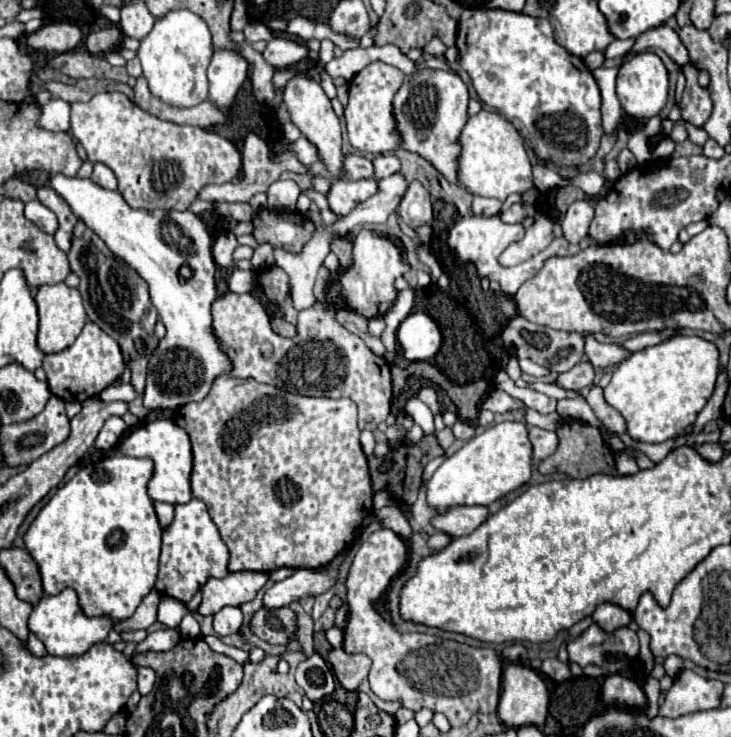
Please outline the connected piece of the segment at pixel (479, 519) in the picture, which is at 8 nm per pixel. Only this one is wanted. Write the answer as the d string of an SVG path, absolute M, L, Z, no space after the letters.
M452 506L450 510L436 514L430 524L440 530L450 534L452 538L456 536L464 536L474 532L488 516L488 508L486 506Z

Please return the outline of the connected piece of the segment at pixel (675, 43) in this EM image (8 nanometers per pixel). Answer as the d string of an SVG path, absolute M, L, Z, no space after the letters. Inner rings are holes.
M666 24L656 26L652 30L640 34L638 40L636 40L636 44L634 44L634 48L632 48L632 52L624 58L624 62L630 60L632 56L636 56L638 52L646 50L646 48L660 48L660 50L664 50L678 66L684 66L684 64L690 62L686 46L678 38L678 34L670 26L666 26Z

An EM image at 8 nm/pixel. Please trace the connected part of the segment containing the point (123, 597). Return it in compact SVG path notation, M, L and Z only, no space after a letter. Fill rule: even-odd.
M114 454L94 466L82 468L68 484L58 488L24 536L26 550L40 568L46 594L58 594L62 588L74 588L86 616L126 620L136 612L142 598L154 588L158 574L162 528L154 512L154 502L146 490L152 474L154 462L150 462L150 458Z

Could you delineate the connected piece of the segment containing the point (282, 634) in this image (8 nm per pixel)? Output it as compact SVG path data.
M260 608L254 614L250 628L260 640L268 644L280 644L280 646L290 644L290 640L296 638L298 632L296 614L290 608L276 608L276 610Z

